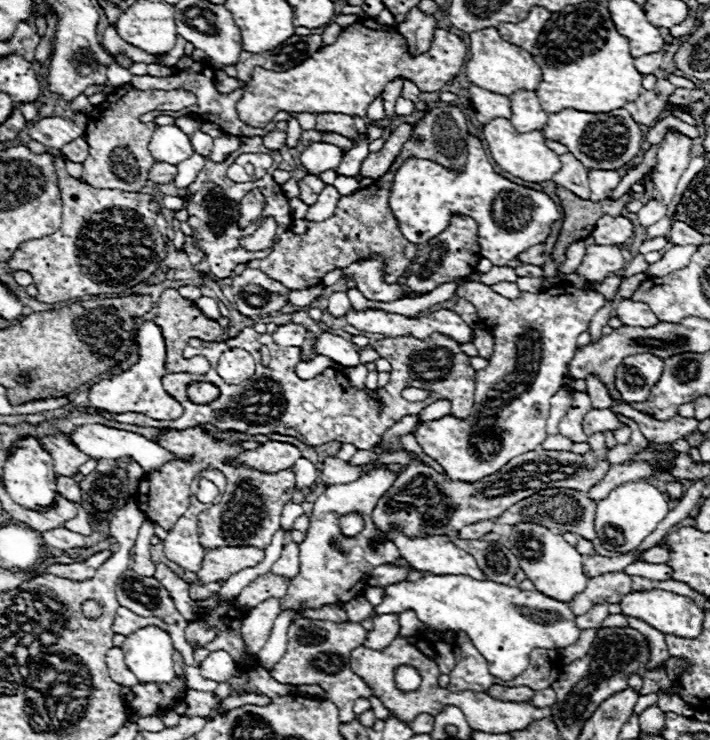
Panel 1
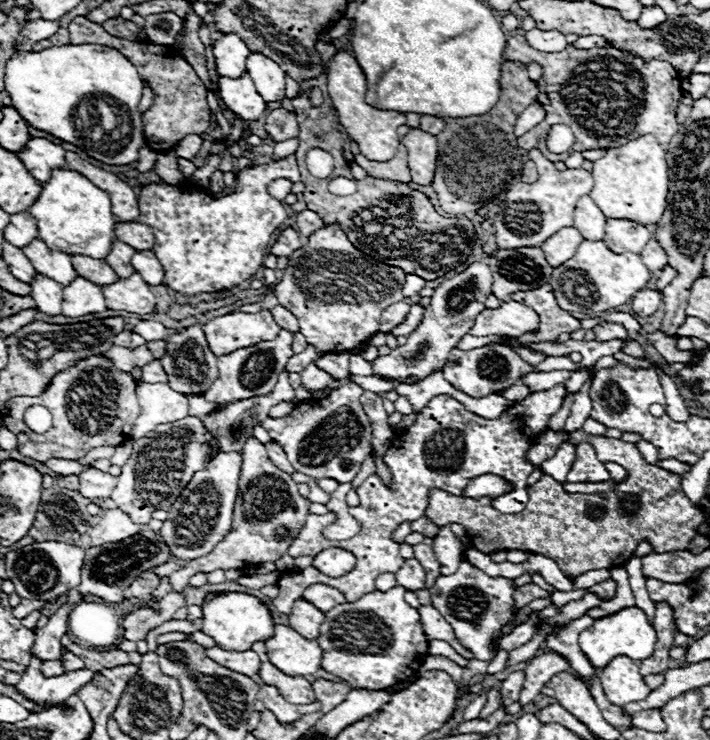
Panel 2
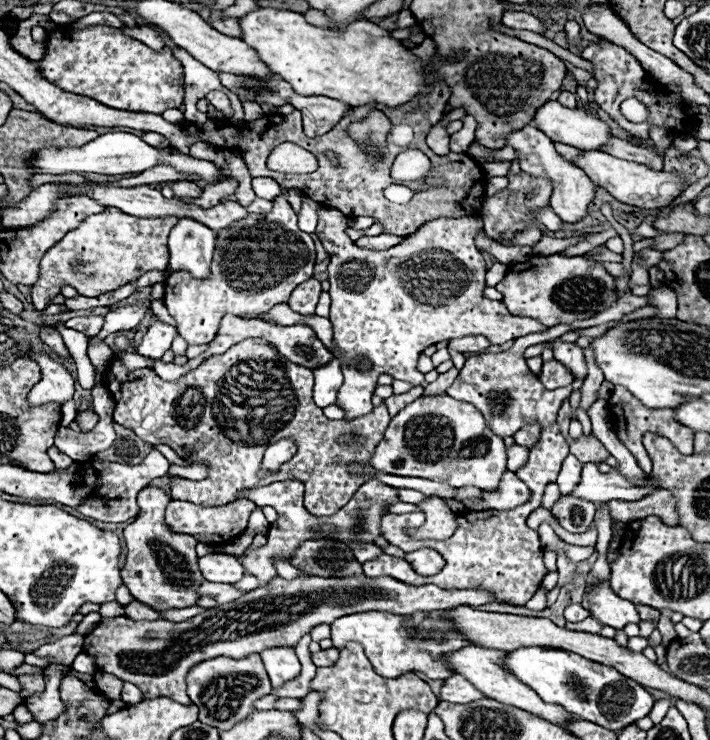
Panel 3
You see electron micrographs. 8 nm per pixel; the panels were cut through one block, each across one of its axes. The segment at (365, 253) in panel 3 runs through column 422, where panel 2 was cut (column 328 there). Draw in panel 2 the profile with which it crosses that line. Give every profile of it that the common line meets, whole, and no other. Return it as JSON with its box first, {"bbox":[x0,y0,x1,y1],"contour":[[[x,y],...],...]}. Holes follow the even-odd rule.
{"bbox":[276,224,406,390],"contour":[[[338,224],[314,232],[308,242],[290,256],[282,280],[276,284],[278,302],[300,322],[300,334],[320,350],[348,352],[378,332],[380,316],[388,304],[404,300],[402,284],[406,274],[386,266],[352,246]],[[304,370],[304,372],[300,372],[300,376],[302,376],[302,386],[308,390],[326,388],[332,382],[330,374],[326,374],[324,370]]]}

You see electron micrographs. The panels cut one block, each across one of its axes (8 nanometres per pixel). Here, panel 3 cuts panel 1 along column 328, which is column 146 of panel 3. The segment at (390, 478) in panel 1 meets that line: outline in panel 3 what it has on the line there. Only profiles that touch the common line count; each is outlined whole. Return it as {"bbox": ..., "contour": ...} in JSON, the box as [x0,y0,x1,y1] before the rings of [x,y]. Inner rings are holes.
{"bbox":[122,488,202,612],"contour":[[[142,488],[138,492],[138,506],[142,516],[138,516],[138,520],[134,520],[124,530],[128,556],[126,566],[122,568],[122,580],[138,602],[148,604],[156,612],[166,612],[170,608],[188,608],[194,606],[200,598],[196,594],[196,588],[202,580],[196,554],[198,540],[194,540],[192,536],[172,534],[168,530],[164,522],[164,510],[170,500],[170,494],[166,494],[162,488]]]}

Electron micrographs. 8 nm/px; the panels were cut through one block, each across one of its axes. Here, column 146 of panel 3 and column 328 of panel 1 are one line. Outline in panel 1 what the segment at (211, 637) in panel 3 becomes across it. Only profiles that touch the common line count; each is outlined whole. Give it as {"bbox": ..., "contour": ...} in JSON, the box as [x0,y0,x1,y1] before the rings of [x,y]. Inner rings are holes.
{"bbox":[270,618,372,722],"contour":[[[300,618],[288,628],[288,650],[284,658],[270,670],[270,676],[282,684],[318,684],[324,688],[324,696],[332,700],[340,710],[340,722],[352,722],[356,714],[352,706],[358,698],[370,698],[372,690],[360,676],[350,670],[350,652],[366,640],[366,630],[358,622],[328,622]]]}

